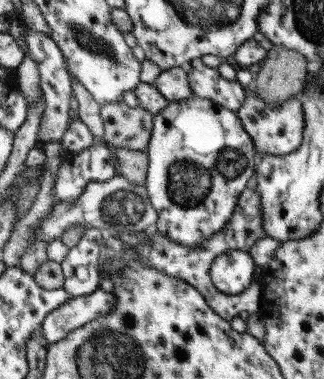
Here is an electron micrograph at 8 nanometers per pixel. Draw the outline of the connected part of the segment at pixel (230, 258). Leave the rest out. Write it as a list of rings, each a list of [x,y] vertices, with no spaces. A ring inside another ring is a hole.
[[[229,250],[219,254],[208,268],[211,283],[225,294],[239,294],[256,275],[256,267],[247,251]]]

